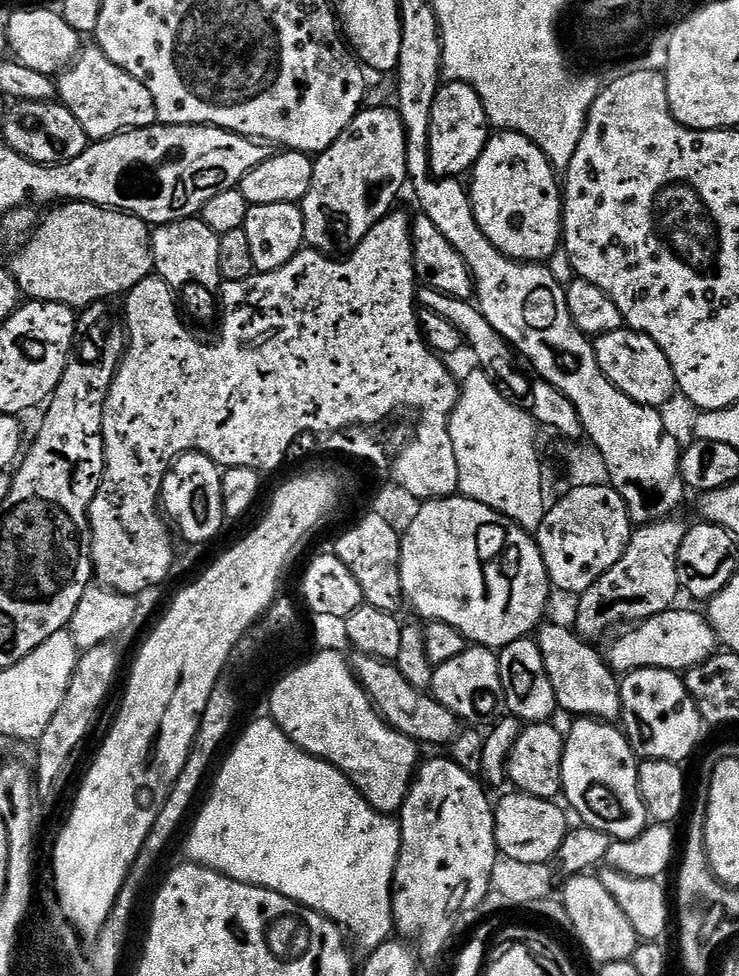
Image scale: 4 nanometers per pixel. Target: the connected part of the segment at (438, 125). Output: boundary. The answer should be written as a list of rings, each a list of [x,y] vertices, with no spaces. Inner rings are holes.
[[[449,80],[441,83],[438,94],[434,98],[434,110],[430,116],[430,166],[434,176],[451,176],[460,178],[471,173],[472,168],[478,162],[482,150],[488,145],[490,125],[486,106],[482,98],[468,84],[457,80]]]

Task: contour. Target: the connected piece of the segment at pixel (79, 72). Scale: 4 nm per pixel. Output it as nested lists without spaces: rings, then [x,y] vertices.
[[[98,46],[85,47],[80,55],[72,61],[71,65],[59,73],[58,76],[58,100],[65,108],[69,108],[78,118],[82,130],[86,130],[89,141],[105,140],[111,136],[117,136],[119,132],[129,132],[132,128],[149,128],[150,125],[157,123],[156,107],[154,98],[150,98],[150,90],[138,82],[126,70],[122,70]]]

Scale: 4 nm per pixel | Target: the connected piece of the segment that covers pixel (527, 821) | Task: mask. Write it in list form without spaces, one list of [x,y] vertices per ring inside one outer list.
[[[519,790],[509,793],[509,796],[502,797],[500,801],[497,799],[494,804],[494,834],[499,855],[505,860],[541,866],[540,864],[546,863],[548,859],[552,860],[557,855],[570,831],[570,824],[564,817],[565,809],[560,809],[559,803],[534,798]]]

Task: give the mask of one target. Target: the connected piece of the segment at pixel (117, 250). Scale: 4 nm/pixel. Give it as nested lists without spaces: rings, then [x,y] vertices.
[[[64,202],[59,206],[53,207],[49,212],[52,213],[50,213],[45,220],[43,217],[43,219],[37,223],[36,231],[23,241],[24,249],[13,258],[12,264],[10,263],[12,277],[16,279],[17,286],[19,286],[21,293],[23,293],[28,300],[49,300],[50,302],[65,304],[77,310],[83,310],[90,304],[99,304],[112,298],[108,296],[123,297],[134,286],[138,286],[138,282],[142,282],[147,276],[153,275],[150,228],[144,221],[139,220],[137,216],[131,216],[128,212],[117,212],[115,208],[100,208],[96,204],[82,204],[79,202]]]

